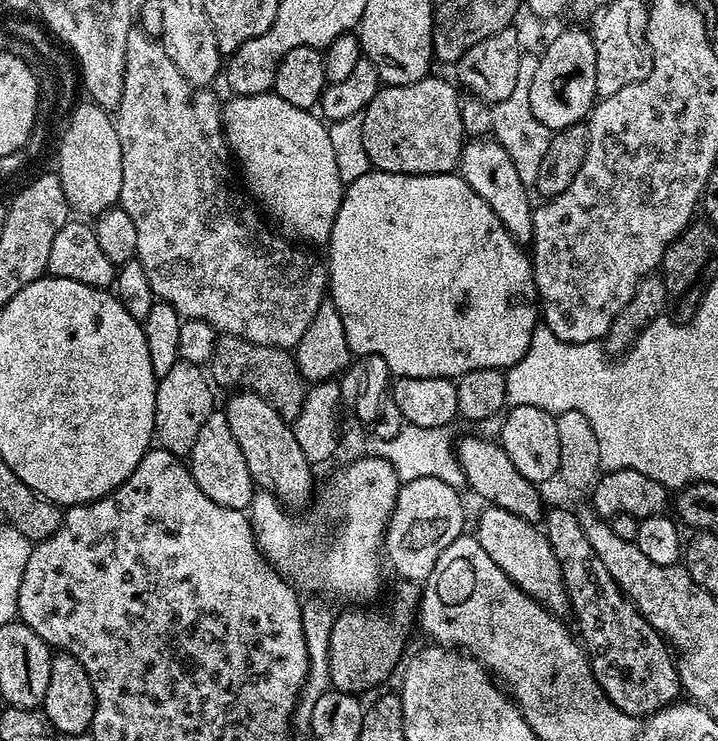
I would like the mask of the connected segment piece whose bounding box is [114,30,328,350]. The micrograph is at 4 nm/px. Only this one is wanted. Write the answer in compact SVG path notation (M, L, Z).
M134 30L126 38L124 85L122 86L120 105L114 110L114 123L118 142L122 146L122 194L119 207L124 208L126 214L130 214L130 219L134 222L135 229L138 230L136 259L139 260L142 270L146 270L146 278L150 278L153 297L157 301L174 306L174 310L183 319L204 320L210 326L214 326L217 333L225 336L237 336L243 340L249 340L251 344L261 344L267 348L295 349L302 334L306 334L306 326L310 326L310 322L314 322L314 314L318 314L318 306L326 299L328 269L321 261L319 264L310 253L303 252L303 250L308 250L297 246L291 239L281 235L279 231L273 230L271 227L268 229L264 225L265 217L257 211L253 201L242 191L241 185L239 183L236 185L232 181L234 160L230 155L228 140L224 136L221 101L216 101L208 93L208 90L194 91L194 86L180 73L178 66L174 66L174 62L170 62L170 54L166 54L163 43L159 39L146 35L145 32Z

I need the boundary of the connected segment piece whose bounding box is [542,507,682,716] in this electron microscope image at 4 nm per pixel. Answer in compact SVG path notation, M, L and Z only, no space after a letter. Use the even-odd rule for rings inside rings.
M549 507L542 520L542 531L562 566L570 612L580 623L578 636L604 695L631 716L652 716L677 703L676 695L681 695L682 689L673 649L602 566L575 511L571 507Z

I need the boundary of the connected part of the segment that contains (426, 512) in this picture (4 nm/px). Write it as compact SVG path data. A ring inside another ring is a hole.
M423 476L413 480L405 480L398 490L398 498L394 502L394 510L388 516L388 524L384 528L383 555L388 555L388 564L404 582L421 582L436 568L436 563L444 556L444 551L452 543L459 541L465 535L464 504L456 493L456 484L442 482L437 476Z

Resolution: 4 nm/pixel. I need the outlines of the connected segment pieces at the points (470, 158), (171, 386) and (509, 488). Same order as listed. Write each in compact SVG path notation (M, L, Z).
M472 138L465 143L460 159L458 174L498 214L498 222L514 237L516 243L528 246L534 234L534 218L532 217L533 201L528 201L529 185L518 178L514 171L514 162L510 162L510 154L494 138Z
M177 362L170 374L159 377L156 385L156 431L155 439L159 447L184 458L191 453L194 442L198 442L198 434L206 423L206 418L217 407L212 397L214 385L209 373L201 365Z
M468 436L461 444L459 441L455 453L463 477L468 478L469 484L482 499L488 500L484 502L502 510L510 510L510 514L518 514L518 518L533 522L539 521L545 515L546 504L540 501L541 489L522 478L518 470L514 470L514 462L506 458L499 443Z

